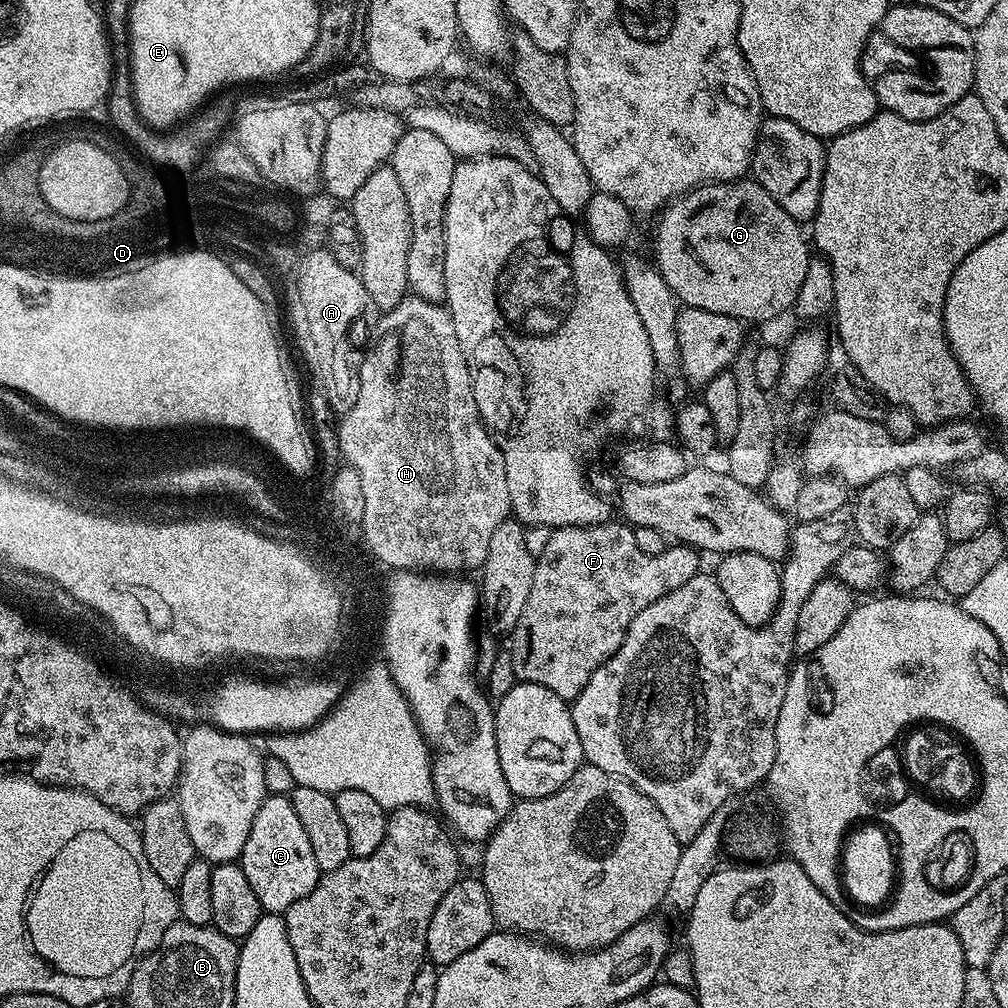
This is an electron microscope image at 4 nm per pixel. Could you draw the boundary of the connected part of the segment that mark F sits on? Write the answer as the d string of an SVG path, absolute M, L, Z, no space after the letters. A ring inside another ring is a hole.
M619 523L566 526L565 528L557 528L550 534L550 542L546 542L546 550L542 550L542 554L536 557L534 582L530 585L530 598L526 598L526 607L522 610L522 618L518 618L515 630L510 633L512 672L516 675L517 681L546 686L546 690L554 690L554 694L558 694L558 698L562 698L566 702L575 700L578 694L582 694L582 686L586 686L586 682L590 682L590 674L594 674L594 670L598 670L598 666L602 666L602 662L606 662L618 650L618 646L622 646L630 622L634 622L634 618L638 614L642 614L642 610L646 610L646 606L658 602L658 598L670 594L670 590L674 590L678 586L686 586L686 582L690 582L690 578L701 575L700 559L702 556L697 549L676 542L666 547L660 554L646 554L642 550L638 550L637 543L634 542L633 529L627 523Z

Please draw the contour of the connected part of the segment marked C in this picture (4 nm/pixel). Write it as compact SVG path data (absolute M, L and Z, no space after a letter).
M265 795L238 863L261 909L268 914L283 914L298 898L306 898L322 875L318 862L314 862L310 838L306 838L306 830L287 795Z

